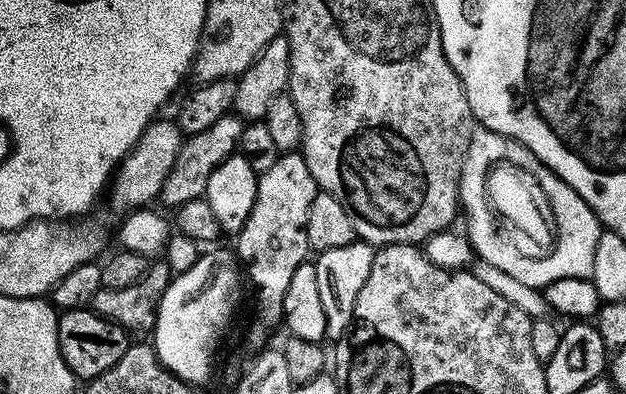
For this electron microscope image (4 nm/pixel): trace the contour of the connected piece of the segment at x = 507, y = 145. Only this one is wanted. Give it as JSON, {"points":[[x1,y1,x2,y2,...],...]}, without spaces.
{"points":[[482,126,474,130,471,145,467,145,467,157,461,170,460,202,480,205,483,201,482,175,485,174,485,167,490,166,491,161,507,161,510,168,533,175,544,202,551,209,555,224,555,246,550,254,544,257,517,257,513,265,508,268,511,277,519,278,523,284,538,289,544,289,551,281,559,281,563,277,590,278,596,245,603,232,597,214,587,205,587,201,583,201,583,197,579,197,579,193,575,193,575,189,571,189,571,185,567,185,556,173,547,169,547,165,543,165,543,161,539,161,539,157,535,157,535,153,531,153,531,149,527,149,519,141,488,131]]}

